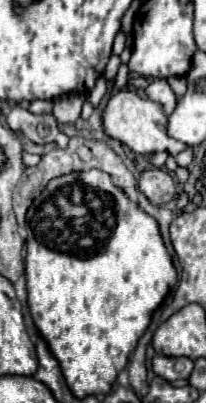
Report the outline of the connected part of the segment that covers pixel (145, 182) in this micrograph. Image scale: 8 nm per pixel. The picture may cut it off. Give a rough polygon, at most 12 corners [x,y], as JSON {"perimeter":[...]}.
{"perimeter":[[162,168],[140,174],[140,192],[156,206],[176,198],[176,182]]}

